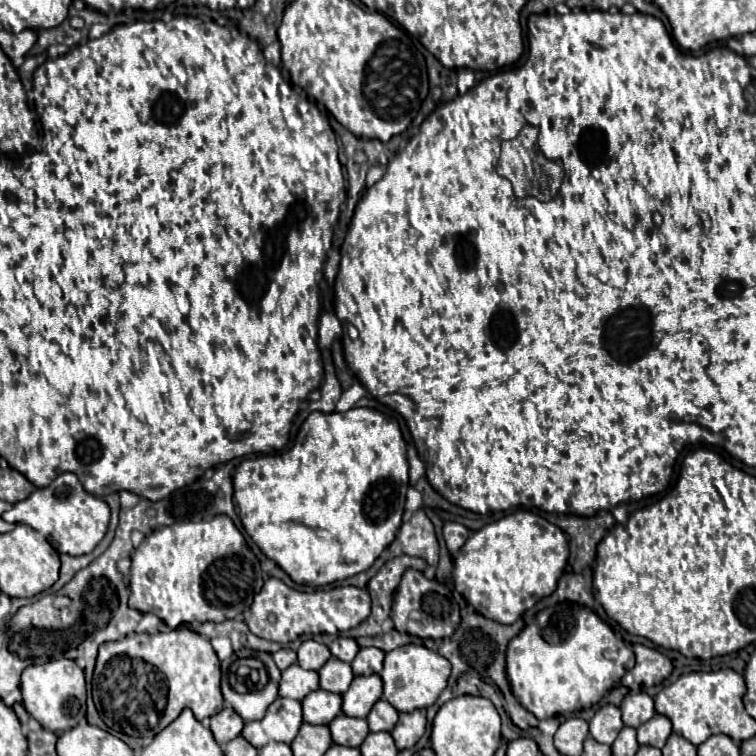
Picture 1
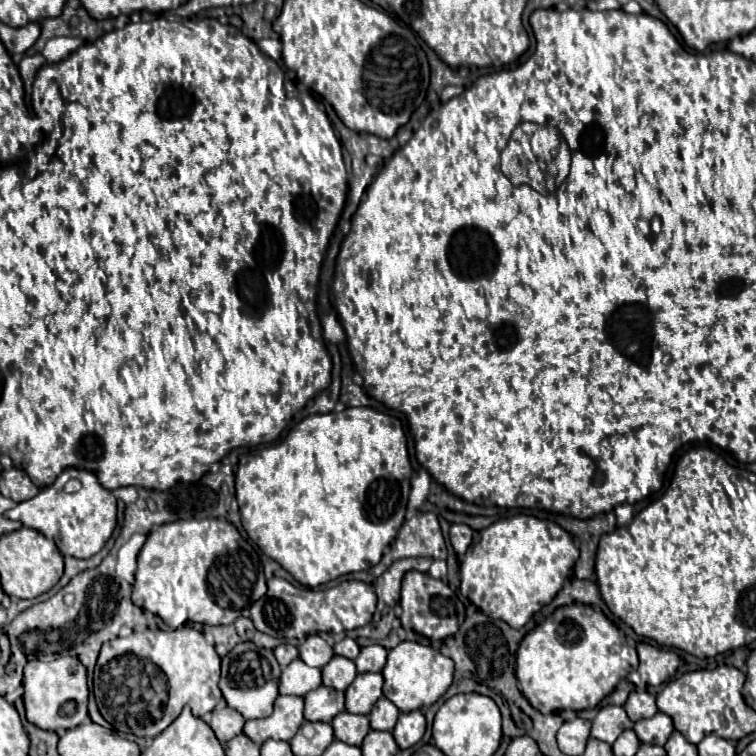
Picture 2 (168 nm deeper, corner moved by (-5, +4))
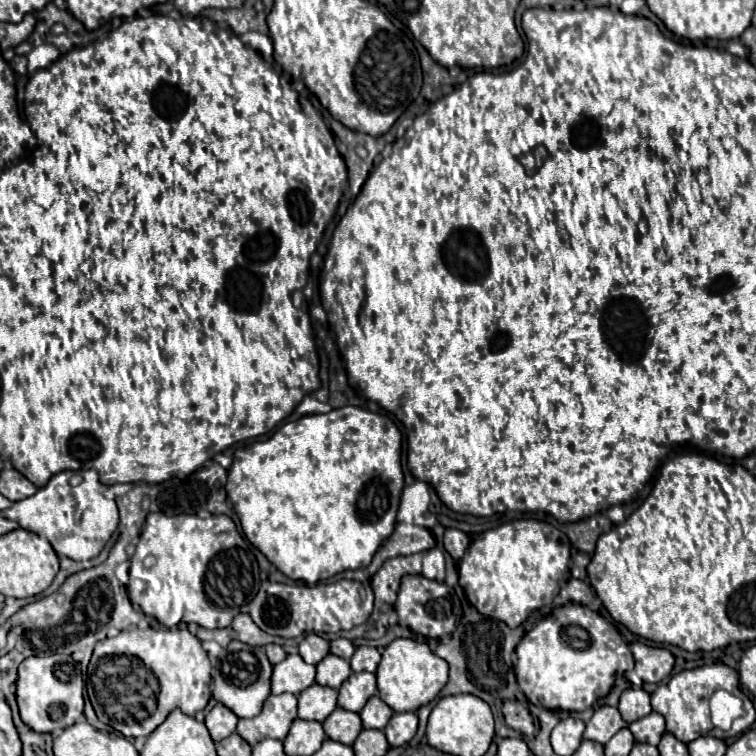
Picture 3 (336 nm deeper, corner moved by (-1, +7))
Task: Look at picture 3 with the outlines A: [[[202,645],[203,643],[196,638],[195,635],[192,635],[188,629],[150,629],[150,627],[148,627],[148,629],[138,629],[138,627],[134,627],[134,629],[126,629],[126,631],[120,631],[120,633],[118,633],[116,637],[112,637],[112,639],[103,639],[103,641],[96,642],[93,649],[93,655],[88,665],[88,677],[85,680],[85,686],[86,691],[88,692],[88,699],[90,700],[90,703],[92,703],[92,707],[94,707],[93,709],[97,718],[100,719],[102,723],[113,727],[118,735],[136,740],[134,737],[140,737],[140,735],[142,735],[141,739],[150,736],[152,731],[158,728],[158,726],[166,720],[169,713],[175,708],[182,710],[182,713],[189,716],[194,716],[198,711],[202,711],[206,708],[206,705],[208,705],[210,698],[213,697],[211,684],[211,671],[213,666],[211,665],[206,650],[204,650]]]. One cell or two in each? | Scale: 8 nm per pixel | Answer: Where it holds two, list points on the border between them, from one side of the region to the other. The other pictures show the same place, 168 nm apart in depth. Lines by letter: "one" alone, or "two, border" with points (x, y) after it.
A: one

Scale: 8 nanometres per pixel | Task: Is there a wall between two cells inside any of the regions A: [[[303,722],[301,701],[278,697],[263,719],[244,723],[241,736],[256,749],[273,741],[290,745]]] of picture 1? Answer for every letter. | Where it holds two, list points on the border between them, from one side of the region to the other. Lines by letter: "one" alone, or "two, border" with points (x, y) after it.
A: one

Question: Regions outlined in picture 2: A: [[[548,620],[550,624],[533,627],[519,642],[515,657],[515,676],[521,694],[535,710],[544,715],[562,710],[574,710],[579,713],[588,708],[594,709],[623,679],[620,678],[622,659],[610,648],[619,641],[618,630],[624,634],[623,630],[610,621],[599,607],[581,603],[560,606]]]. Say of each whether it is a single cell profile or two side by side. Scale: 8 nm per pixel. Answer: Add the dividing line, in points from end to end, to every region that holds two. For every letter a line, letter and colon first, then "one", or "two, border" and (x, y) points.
A: one

